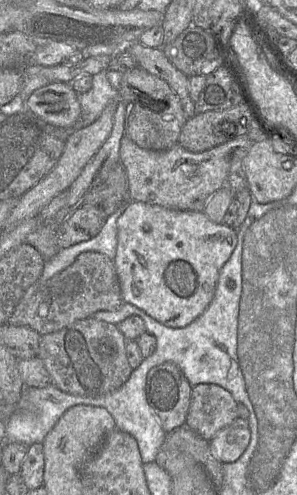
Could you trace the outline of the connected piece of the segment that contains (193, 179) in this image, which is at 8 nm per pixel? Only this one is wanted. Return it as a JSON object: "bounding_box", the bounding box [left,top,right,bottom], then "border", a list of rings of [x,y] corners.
{"bounding_box":[120,135,254,211],"border":[[[124,135],[120,164],[127,176],[128,199],[183,211],[203,211],[211,195],[227,186],[232,163],[241,162],[254,144],[246,135],[203,152],[193,153],[175,144],[166,151],[146,150]]]}

